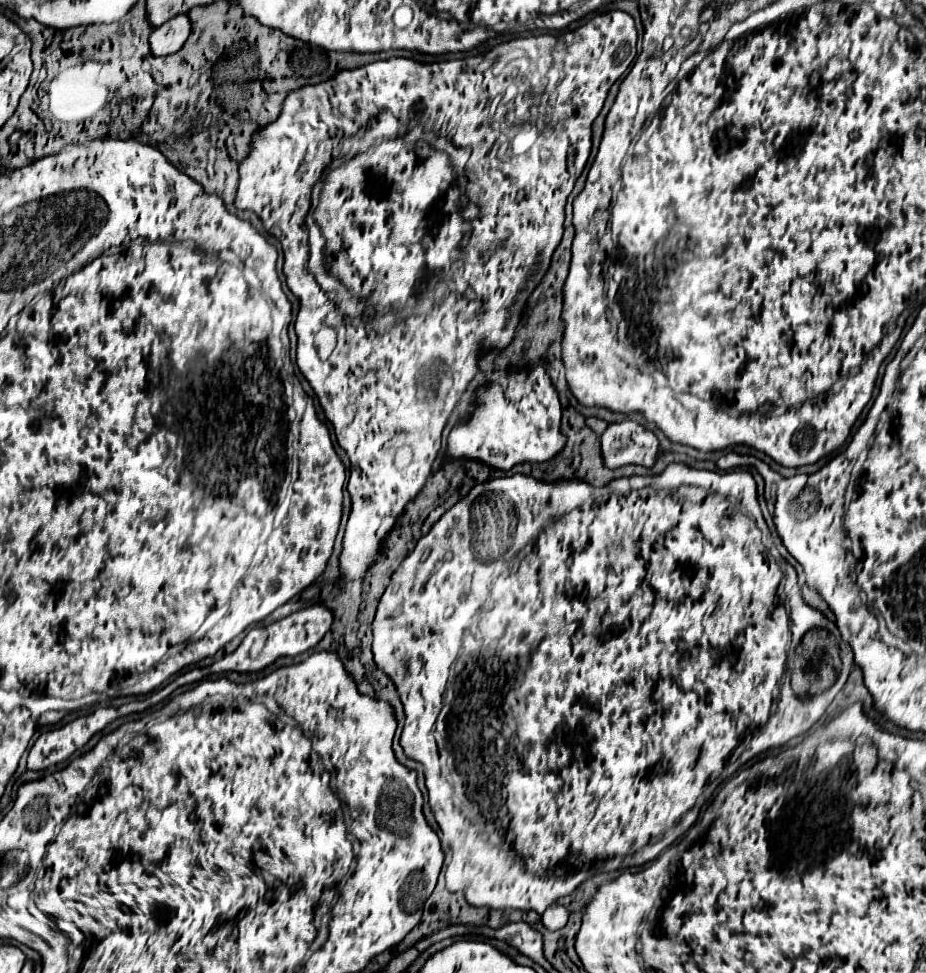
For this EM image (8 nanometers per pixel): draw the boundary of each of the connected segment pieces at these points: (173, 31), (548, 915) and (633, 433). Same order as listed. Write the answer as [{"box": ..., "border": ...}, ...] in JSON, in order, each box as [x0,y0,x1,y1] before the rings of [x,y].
[{"box":[149,16,191,56],"border":[[[177,16],[177,18],[169,20],[169,24],[155,28],[149,36],[151,54],[167,56],[167,54],[177,52],[189,38],[189,32],[191,32],[191,24],[189,24],[187,16]]]},{"box":[541,906,567,930],"border":[[[549,906],[543,914],[541,914],[541,922],[547,930],[559,930],[567,924],[567,908],[565,906]]]},{"box":[599,420,659,470],"border":[[[635,420],[609,424],[599,440],[603,466],[609,470],[627,464],[653,466],[659,456],[657,436]]]}]

